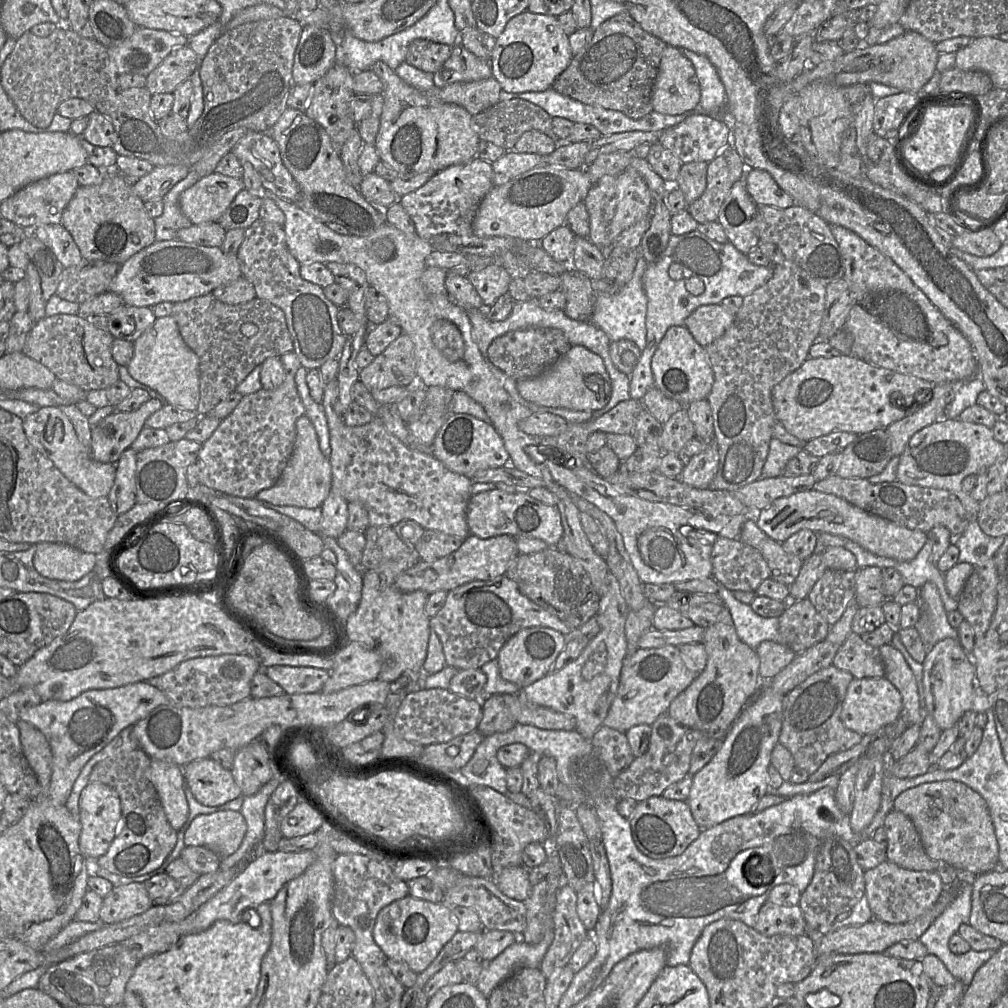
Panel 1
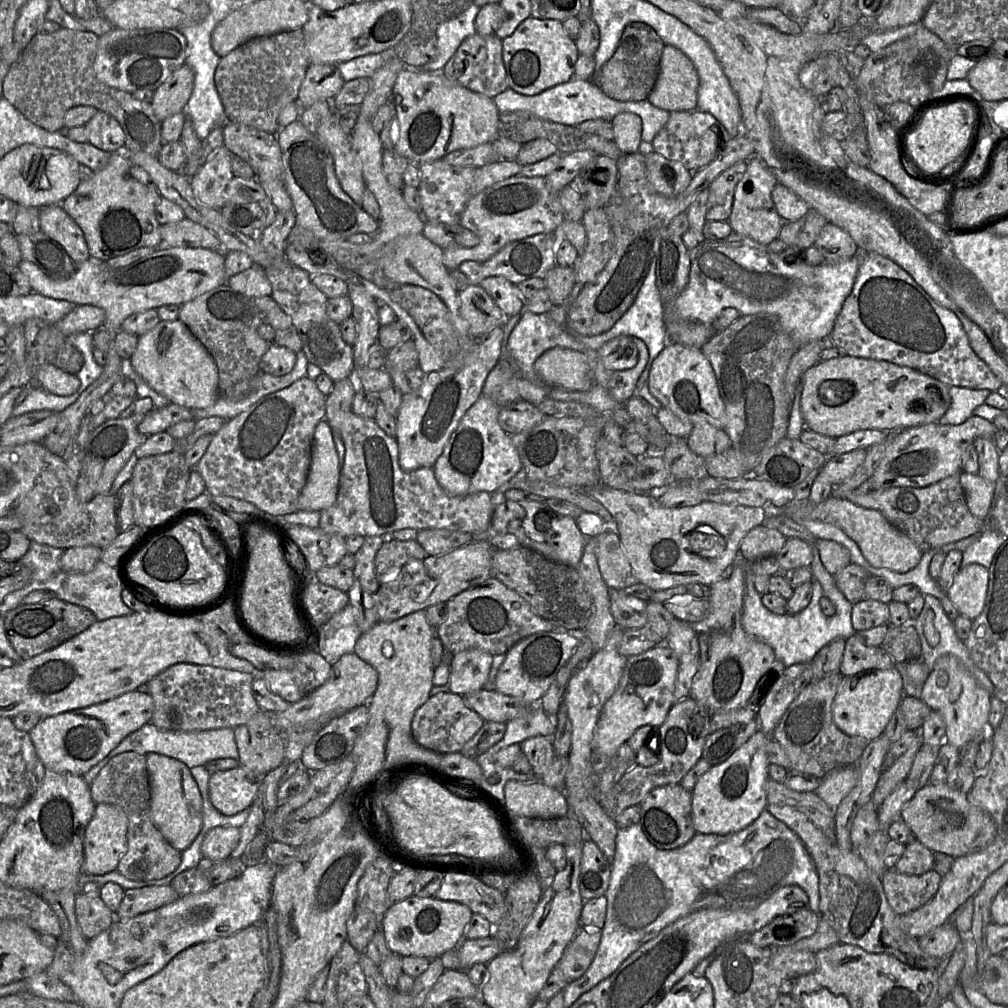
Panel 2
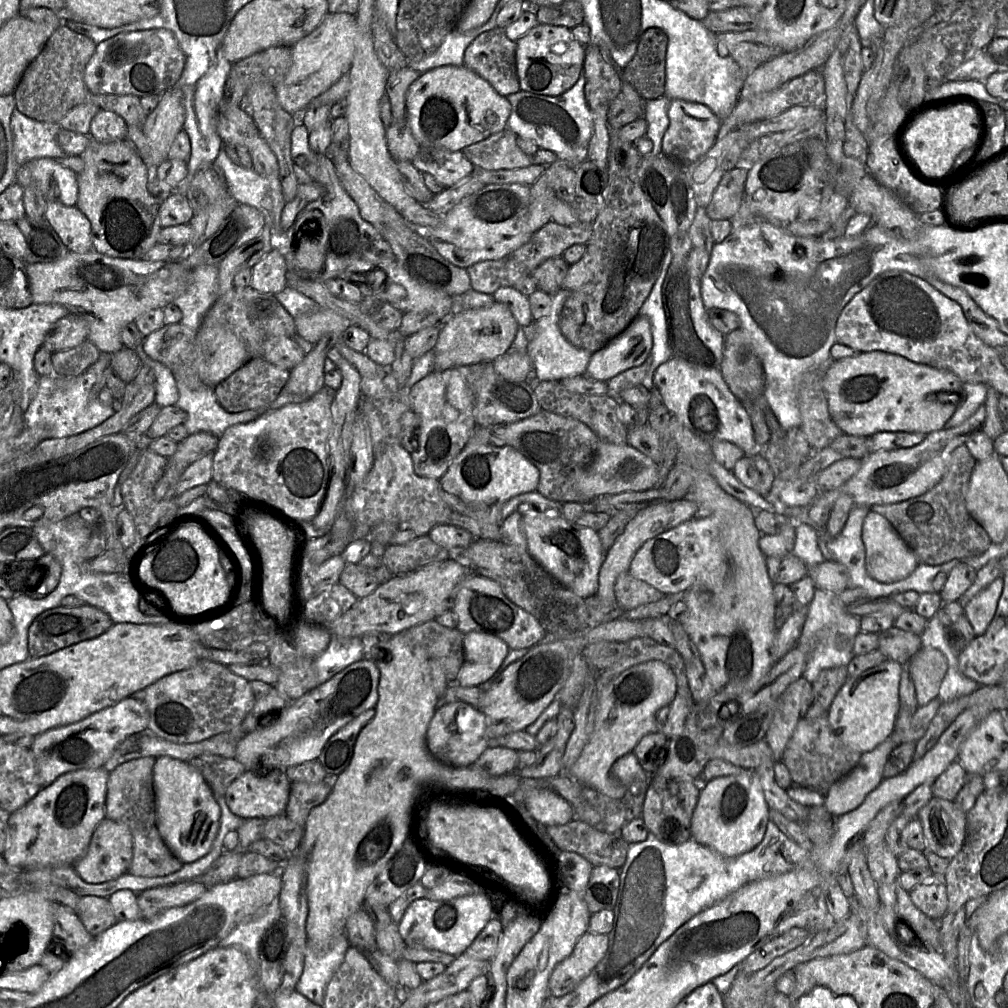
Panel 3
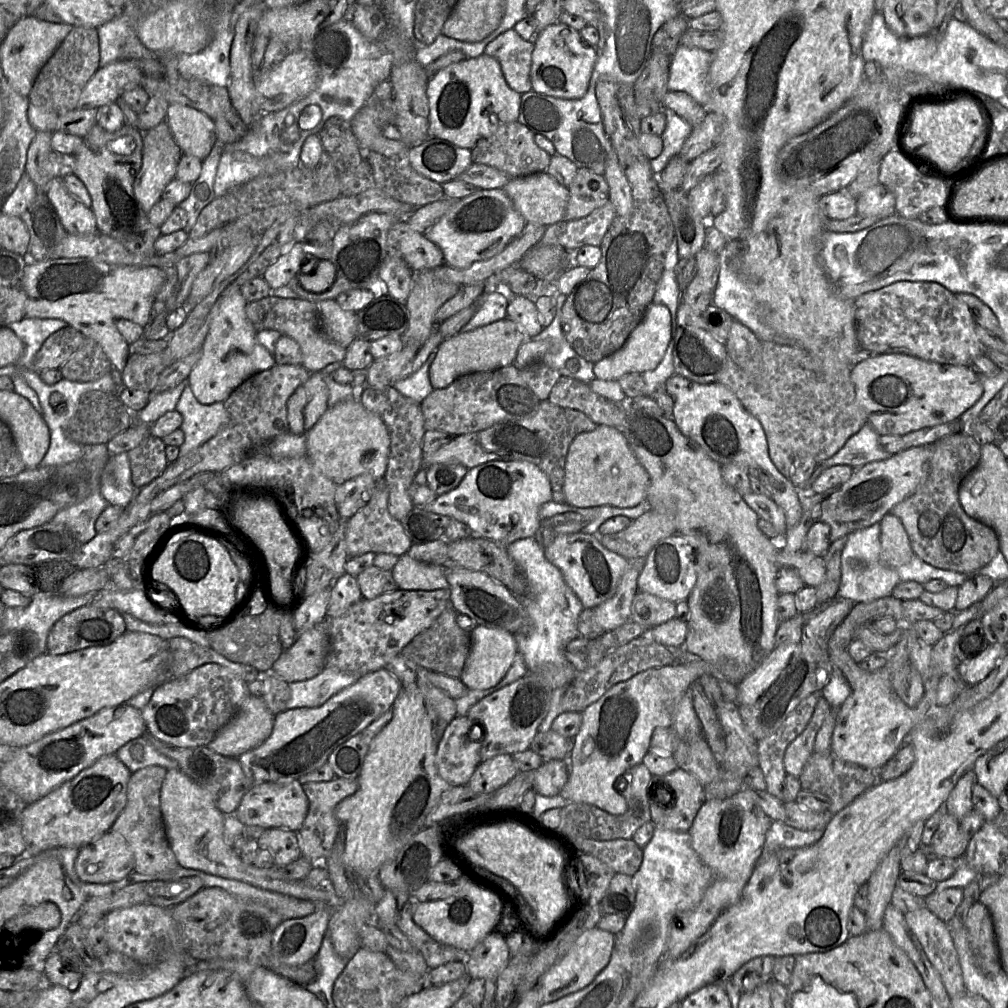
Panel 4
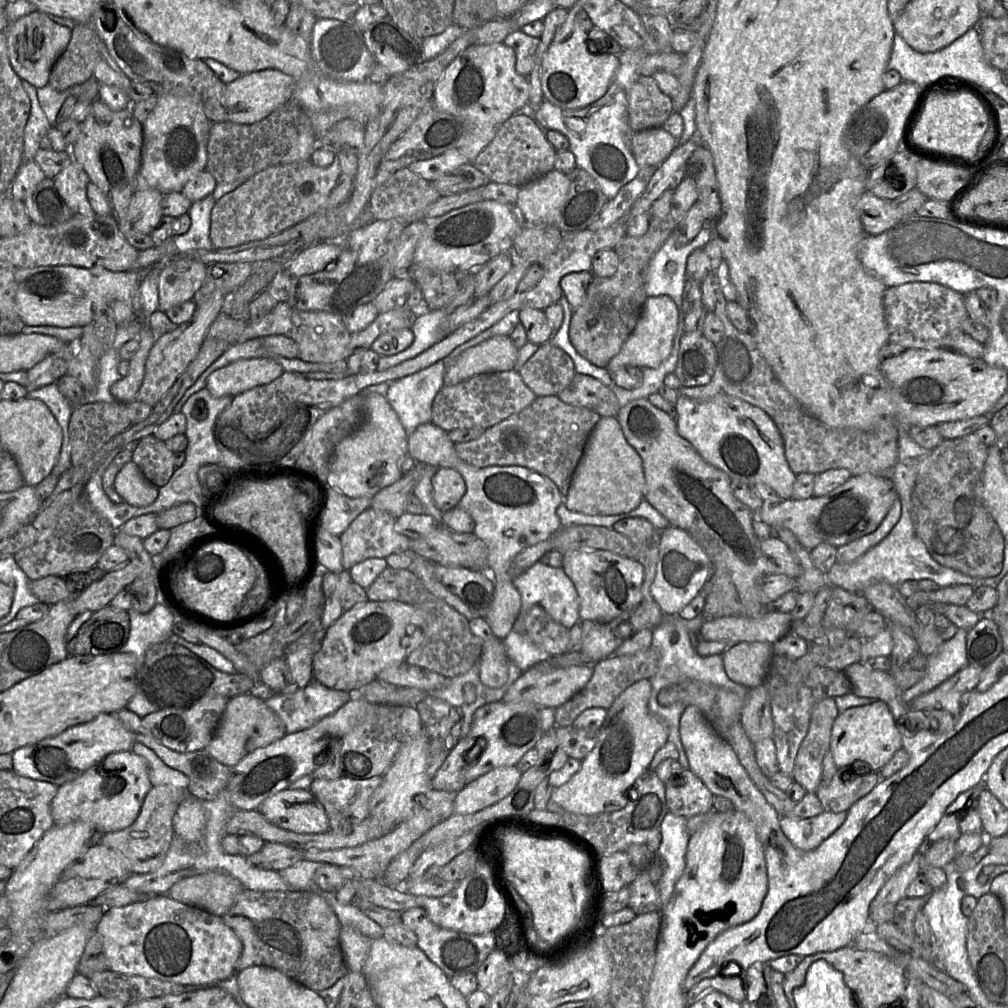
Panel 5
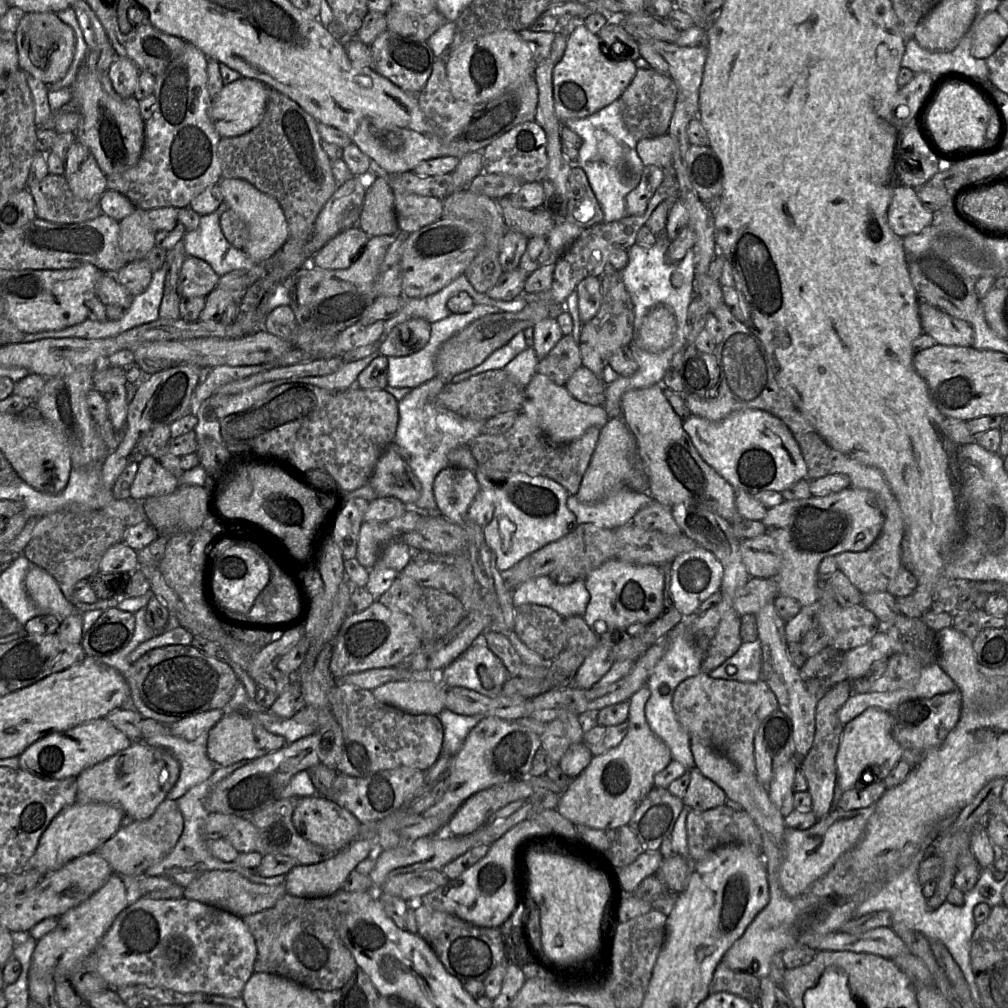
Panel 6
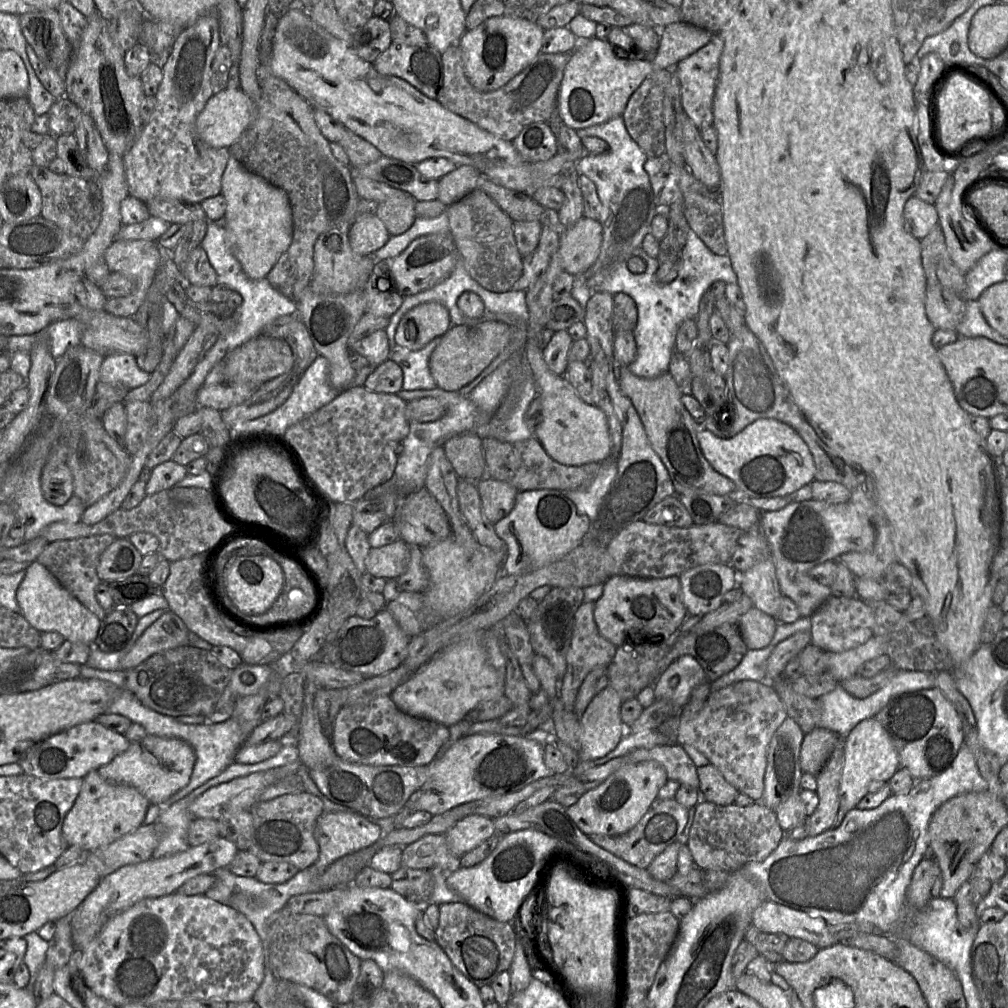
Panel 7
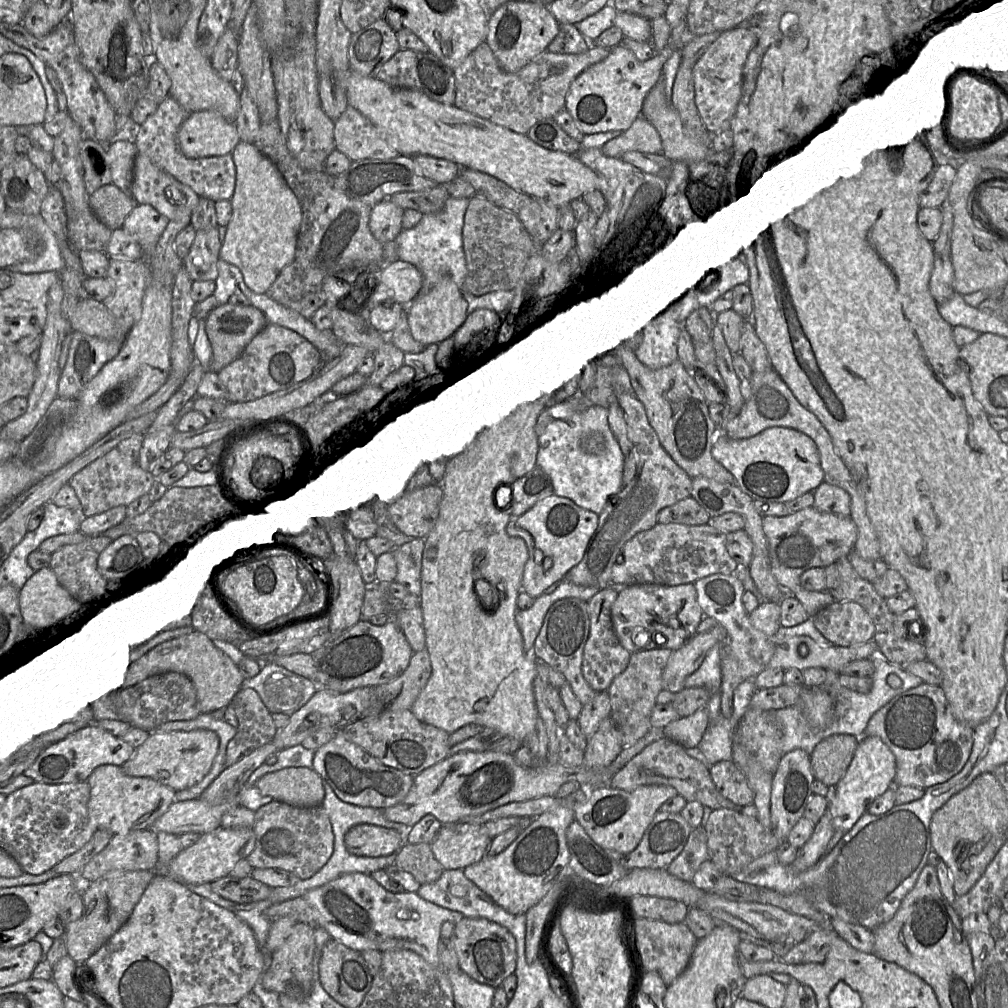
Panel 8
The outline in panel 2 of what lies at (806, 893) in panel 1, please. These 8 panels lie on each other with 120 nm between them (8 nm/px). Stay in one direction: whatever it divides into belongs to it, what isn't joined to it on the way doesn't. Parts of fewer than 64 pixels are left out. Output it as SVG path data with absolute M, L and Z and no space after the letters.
M770 778L767 779L765 784L766 790L766 798L767 798L767 806L766 809L778 820L783 822L788 828L794 831L798 837L801 839L803 844L806 846L812 860L814 862L814 867L818 874L819 878L819 917L820 919L825 920L830 924L830 926L835 930L838 935L839 944L849 944L854 946L859 946L867 952L871 953L883 953L892 955L902 963L905 963L912 967L917 968L925 968L925 969L935 969L940 965L940 960L945 959L937 959L929 957L928 955L924 954L919 947L919 939L907 934L901 926L900 918L901 915L898 915L894 912L892 907L890 906L886 895L884 893L884 889L880 880L880 877L877 876L864 862L864 860L859 856L859 854L855 850L844 850L839 847L837 844L836 838L836 819L834 810L830 808L823 800L821 800L815 792L797 792L794 790L789 789L784 783L778 783Z

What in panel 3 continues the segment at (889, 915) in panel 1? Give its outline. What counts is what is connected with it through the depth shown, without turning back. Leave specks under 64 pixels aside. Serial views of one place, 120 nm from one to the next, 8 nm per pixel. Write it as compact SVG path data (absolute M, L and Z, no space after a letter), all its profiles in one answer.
M934 876L928 883L917 885L908 893L915 906L928 917L939 921L947 913L947 889L941 877Z

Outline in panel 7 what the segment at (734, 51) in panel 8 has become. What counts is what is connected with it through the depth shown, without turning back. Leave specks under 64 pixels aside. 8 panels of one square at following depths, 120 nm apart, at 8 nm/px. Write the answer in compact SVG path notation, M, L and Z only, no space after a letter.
M719 34L697 52L681 60L673 68L681 85L682 108L698 129L713 126L713 100L719 78L719 62L724 48L724 41Z

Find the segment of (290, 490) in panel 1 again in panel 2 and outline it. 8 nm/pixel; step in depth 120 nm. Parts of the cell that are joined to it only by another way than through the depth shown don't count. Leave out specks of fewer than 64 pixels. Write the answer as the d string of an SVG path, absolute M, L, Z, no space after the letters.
M326 420L320 421L316 428L311 450L311 463L306 480L298 498L299 511L323 511L337 500L340 479L340 462L333 438L332 428Z

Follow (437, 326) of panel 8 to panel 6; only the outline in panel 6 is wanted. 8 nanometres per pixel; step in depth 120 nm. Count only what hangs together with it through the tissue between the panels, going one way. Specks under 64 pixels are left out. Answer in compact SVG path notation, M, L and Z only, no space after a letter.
M413 318L394 327L380 345L378 351L386 356L408 356L421 350L429 341L431 323Z

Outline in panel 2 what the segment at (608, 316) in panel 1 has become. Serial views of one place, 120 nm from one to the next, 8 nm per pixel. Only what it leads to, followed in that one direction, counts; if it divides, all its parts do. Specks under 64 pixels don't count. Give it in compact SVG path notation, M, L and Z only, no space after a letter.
M650 269L633 305L614 324L614 326L600 335L582 338L582 344L591 350L597 351L605 342L621 335L637 337L644 341L649 351L648 363L653 363L654 359L666 347L666 345L668 345L667 329L663 315L663 304L657 289L656 269Z

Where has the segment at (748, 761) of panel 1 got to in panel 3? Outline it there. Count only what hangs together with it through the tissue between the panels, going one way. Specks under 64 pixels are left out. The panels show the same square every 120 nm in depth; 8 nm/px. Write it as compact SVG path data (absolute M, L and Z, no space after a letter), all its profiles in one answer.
M746 769L739 775L713 778L701 786L691 821L691 838L724 857L740 856L763 840L770 820L768 811L755 770Z

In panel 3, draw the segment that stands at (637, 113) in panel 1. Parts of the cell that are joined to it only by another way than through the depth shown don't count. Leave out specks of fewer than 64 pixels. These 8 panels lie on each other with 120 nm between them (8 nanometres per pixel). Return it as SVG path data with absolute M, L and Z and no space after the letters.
M658 27L648 28L639 40L637 51L632 60L620 71L624 82L631 84L645 100L664 95L666 82L666 52L668 36Z

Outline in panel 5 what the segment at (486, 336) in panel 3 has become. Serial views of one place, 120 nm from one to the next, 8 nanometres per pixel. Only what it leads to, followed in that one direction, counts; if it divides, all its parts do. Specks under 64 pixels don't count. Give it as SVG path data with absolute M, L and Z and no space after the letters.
M496 336L465 350L444 374L444 386L452 386L473 376L514 370L518 348L510 336Z

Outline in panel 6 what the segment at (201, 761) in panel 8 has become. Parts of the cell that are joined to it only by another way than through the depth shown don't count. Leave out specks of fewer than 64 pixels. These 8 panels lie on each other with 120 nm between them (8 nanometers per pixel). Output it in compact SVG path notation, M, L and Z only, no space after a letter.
M144 741L133 742L131 746L106 760L85 769L77 777L77 803L105 803L120 807L127 819L140 821L150 817L157 807L167 798L180 774L177 759L166 749L149 746Z

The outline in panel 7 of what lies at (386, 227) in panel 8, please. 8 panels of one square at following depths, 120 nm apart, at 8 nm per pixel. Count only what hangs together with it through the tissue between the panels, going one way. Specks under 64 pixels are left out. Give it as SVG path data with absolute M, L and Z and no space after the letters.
M374 212L358 217L348 230L350 247L360 255L374 254L390 237L384 223Z

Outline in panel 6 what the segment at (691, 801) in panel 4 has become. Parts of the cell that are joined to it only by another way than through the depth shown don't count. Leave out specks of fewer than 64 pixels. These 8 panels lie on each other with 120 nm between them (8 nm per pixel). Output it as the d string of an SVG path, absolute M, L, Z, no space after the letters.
M692 767L687 773L690 782L682 798L685 806L703 811L725 804L728 798L724 790L704 776L698 768Z

